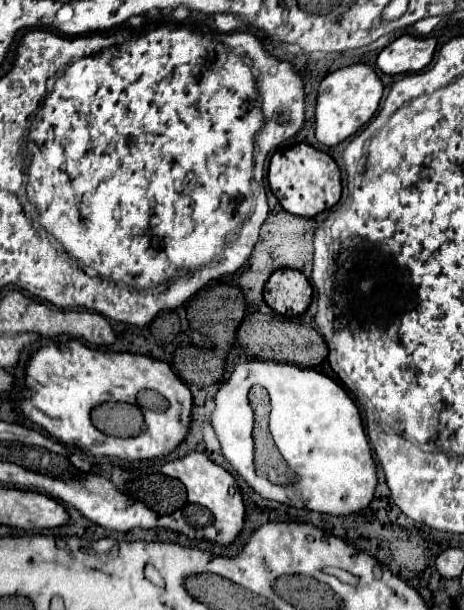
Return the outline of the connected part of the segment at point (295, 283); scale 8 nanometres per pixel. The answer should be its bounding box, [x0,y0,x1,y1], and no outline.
[265,270,313,318]

